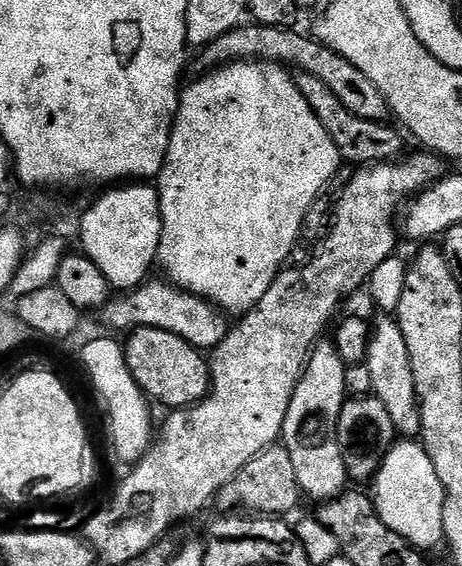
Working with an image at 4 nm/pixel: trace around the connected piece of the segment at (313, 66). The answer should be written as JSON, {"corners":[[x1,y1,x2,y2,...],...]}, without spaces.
{"corners":[[241,24,235,30,218,36,212,43,203,47,197,53,200,55,197,56,196,63,194,63,195,58,191,63,191,73,193,70,193,75,200,76,237,60,275,62,296,72,318,76,318,80,322,80,322,84,326,84,326,88,330,88,330,92,334,92,338,100,342,100,344,107,354,112,354,116,362,116,362,120,383,122,389,117,388,101,384,99,382,92,378,92,370,76,358,72,358,68,354,68,350,60,346,60,341,54,334,52,315,37,307,38,304,34,295,34,296,32,295,29,279,26]]}

